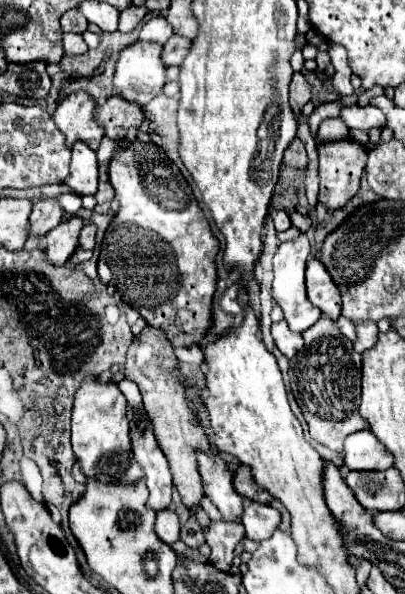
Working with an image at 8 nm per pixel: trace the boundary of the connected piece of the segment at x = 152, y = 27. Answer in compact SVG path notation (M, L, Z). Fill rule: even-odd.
M153 16L139 32L139 40L141 42L157 42L157 44L165 44L167 38L173 36L171 26L167 24L167 20L163 16Z

